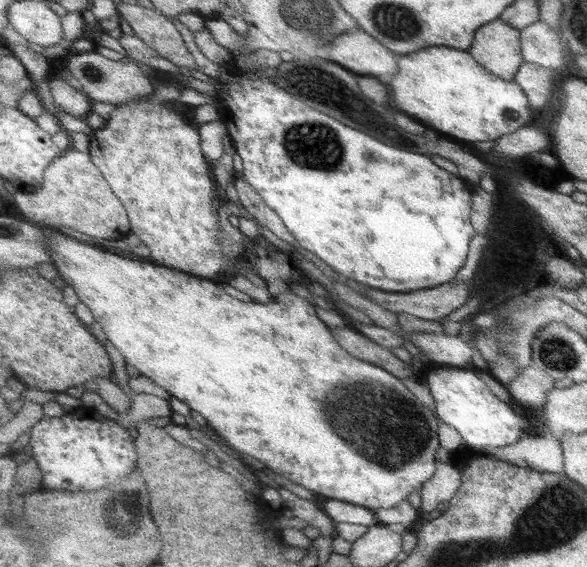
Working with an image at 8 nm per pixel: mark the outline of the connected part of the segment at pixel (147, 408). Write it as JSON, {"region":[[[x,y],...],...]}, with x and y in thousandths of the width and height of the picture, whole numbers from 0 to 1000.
{"region":[[[228,693],[225,700],[225,723],[221,727],[204,728],[204,737],[196,741],[204,751],[215,757],[230,753],[235,757],[235,746],[256,737],[279,737],[283,734],[295,734],[296,723],[290,714],[290,707],[273,702],[264,695],[237,695]]]}

